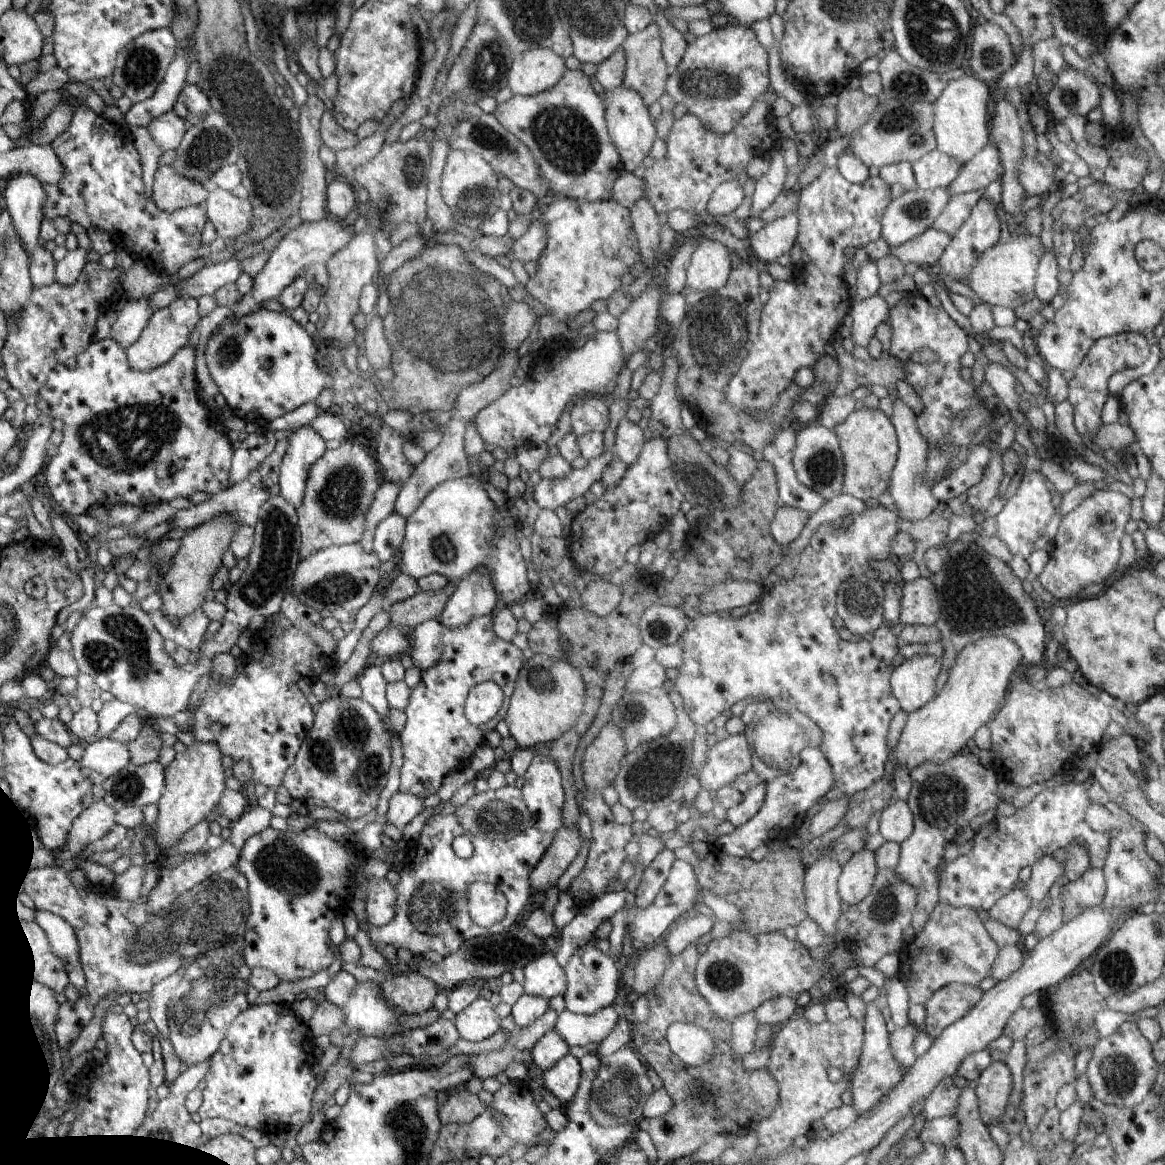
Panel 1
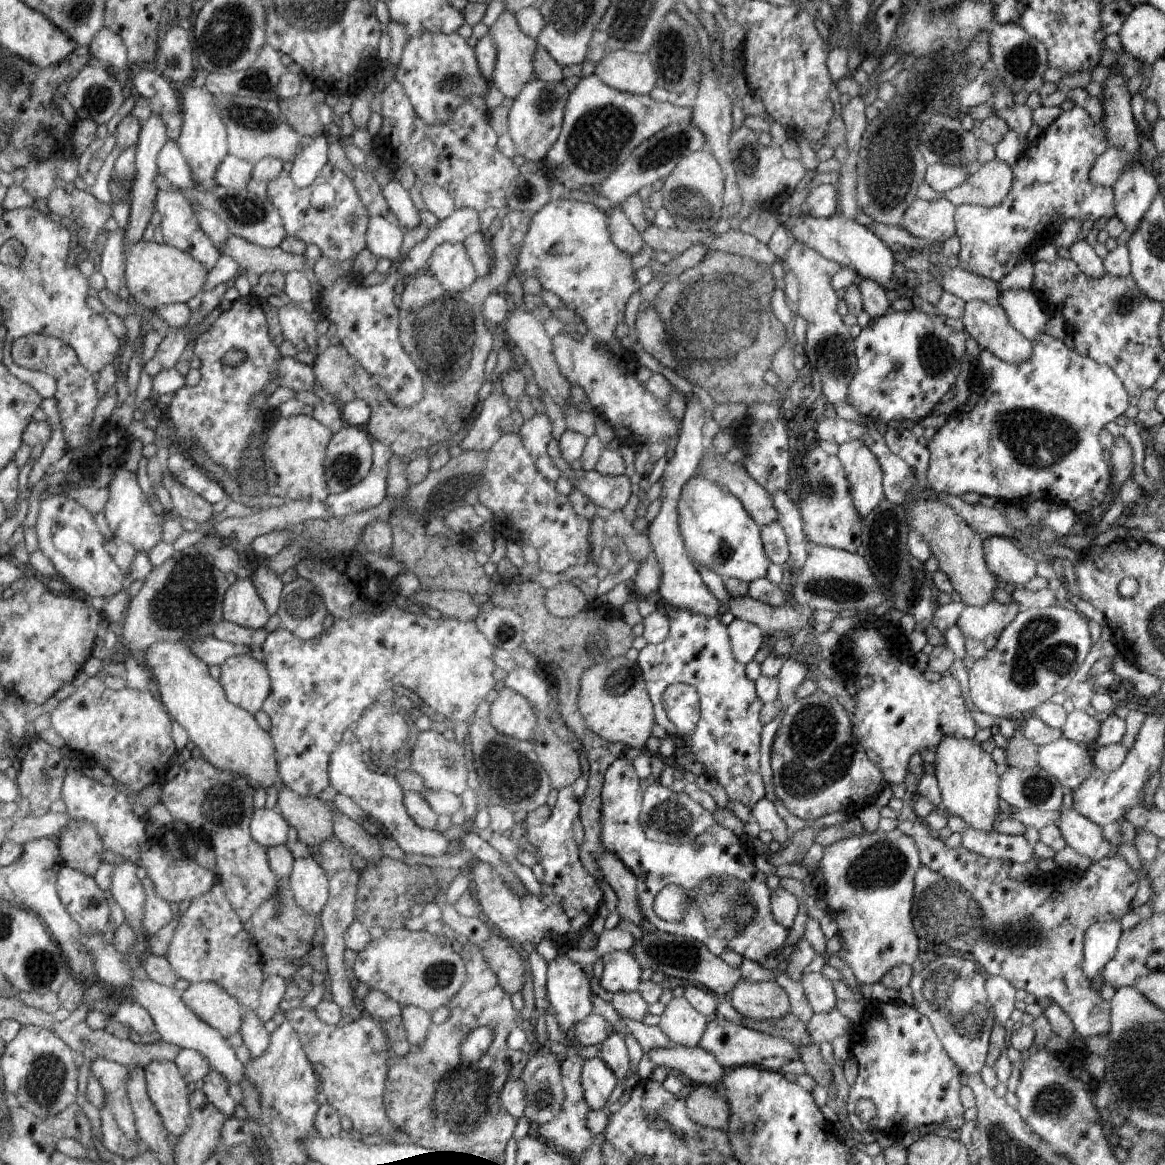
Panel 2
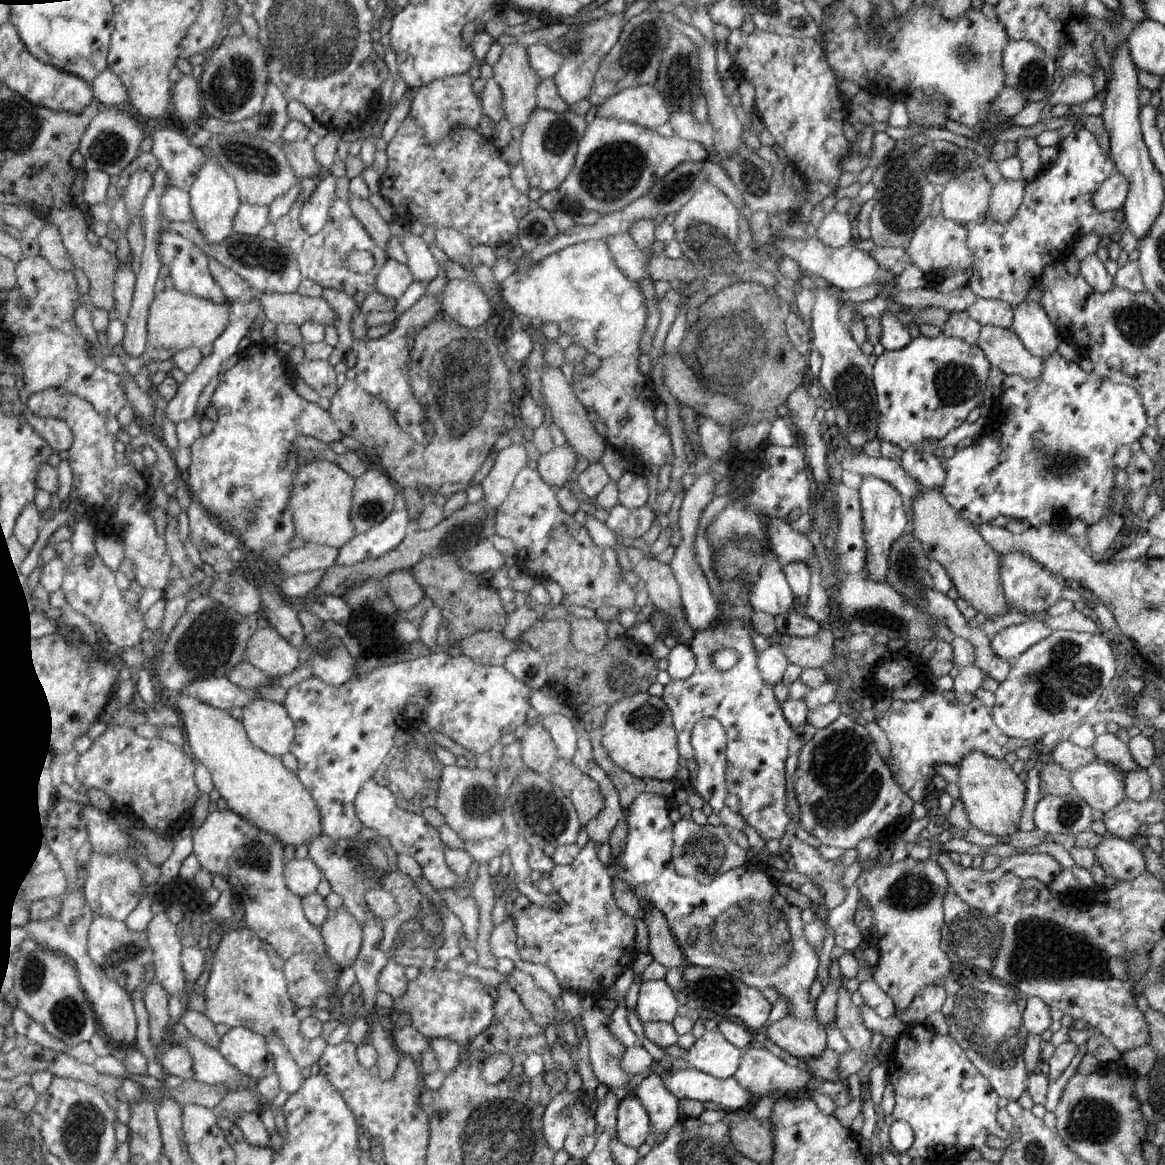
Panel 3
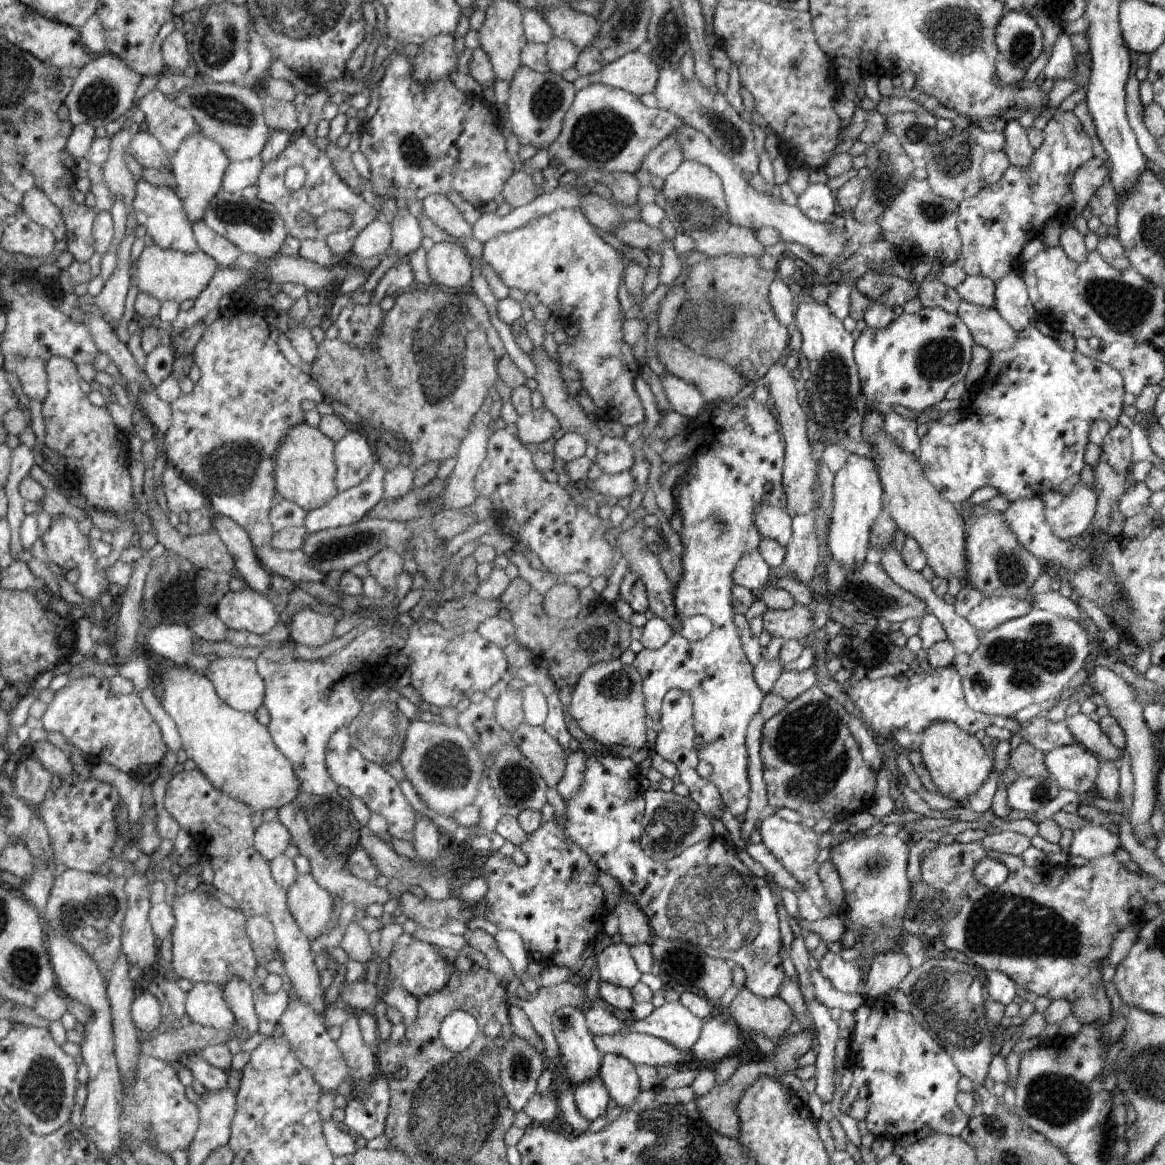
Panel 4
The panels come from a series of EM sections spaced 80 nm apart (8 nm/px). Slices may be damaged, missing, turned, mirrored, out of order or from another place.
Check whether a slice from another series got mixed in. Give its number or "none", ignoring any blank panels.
none

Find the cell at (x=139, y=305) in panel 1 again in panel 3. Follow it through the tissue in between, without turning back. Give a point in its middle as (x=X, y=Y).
(x=1031, y=323)

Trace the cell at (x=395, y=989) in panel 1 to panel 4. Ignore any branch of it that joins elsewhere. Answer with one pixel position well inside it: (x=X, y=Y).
(x=770, y=1016)

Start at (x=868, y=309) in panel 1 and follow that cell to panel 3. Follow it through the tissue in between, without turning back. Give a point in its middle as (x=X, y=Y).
(x=321, y=376)

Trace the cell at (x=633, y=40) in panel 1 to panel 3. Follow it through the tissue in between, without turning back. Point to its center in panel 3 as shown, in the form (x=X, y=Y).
(x=514, y=73)

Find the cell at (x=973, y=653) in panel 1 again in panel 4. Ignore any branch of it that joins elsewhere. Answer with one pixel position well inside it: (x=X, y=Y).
(x=238, y=754)

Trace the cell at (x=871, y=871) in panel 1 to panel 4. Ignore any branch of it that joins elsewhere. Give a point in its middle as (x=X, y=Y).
(x=313, y=908)

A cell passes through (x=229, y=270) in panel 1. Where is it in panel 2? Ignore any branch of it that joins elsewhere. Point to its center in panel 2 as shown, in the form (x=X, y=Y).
(x=970, y=287)

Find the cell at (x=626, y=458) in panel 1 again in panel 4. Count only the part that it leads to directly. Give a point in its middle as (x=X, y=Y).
(x=540, y=425)

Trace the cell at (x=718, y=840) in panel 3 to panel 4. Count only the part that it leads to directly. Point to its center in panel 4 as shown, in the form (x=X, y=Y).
(x=672, y=823)

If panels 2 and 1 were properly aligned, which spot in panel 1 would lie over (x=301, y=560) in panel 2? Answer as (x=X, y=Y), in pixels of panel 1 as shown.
(x=863, y=560)

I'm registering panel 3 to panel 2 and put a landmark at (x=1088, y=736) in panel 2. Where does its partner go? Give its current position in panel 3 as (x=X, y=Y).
(x=1117, y=757)

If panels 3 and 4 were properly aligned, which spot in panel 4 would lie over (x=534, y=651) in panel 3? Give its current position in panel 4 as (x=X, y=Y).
(x=508, y=614)

